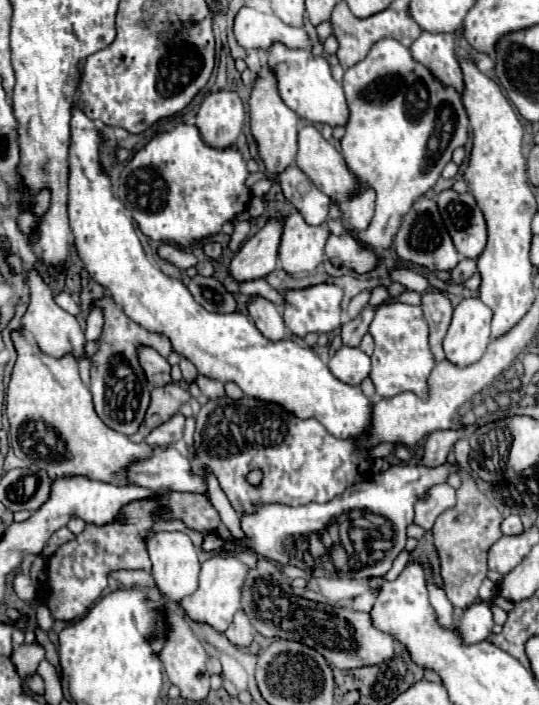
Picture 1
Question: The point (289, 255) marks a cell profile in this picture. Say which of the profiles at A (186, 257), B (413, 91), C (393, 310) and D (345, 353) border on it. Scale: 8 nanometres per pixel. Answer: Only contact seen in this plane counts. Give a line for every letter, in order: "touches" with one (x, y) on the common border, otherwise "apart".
A: apart
B: touches (325, 244)
C: apart
D: apart

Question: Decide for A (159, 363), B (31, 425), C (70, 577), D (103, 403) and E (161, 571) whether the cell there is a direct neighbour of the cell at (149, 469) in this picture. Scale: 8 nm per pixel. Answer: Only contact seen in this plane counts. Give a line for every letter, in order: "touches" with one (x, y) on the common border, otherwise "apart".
A: apart
B: touches (137, 462)
C: touches (187, 492)
D: apart
E: apart

